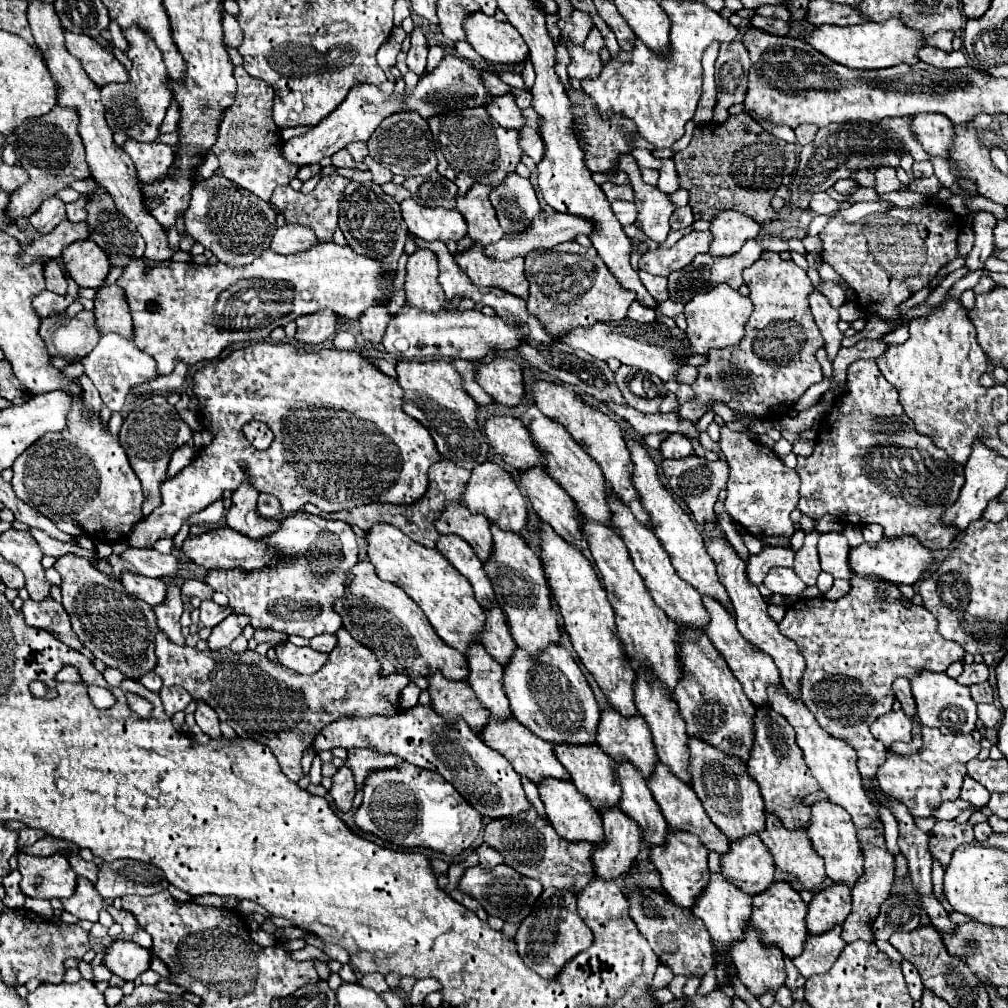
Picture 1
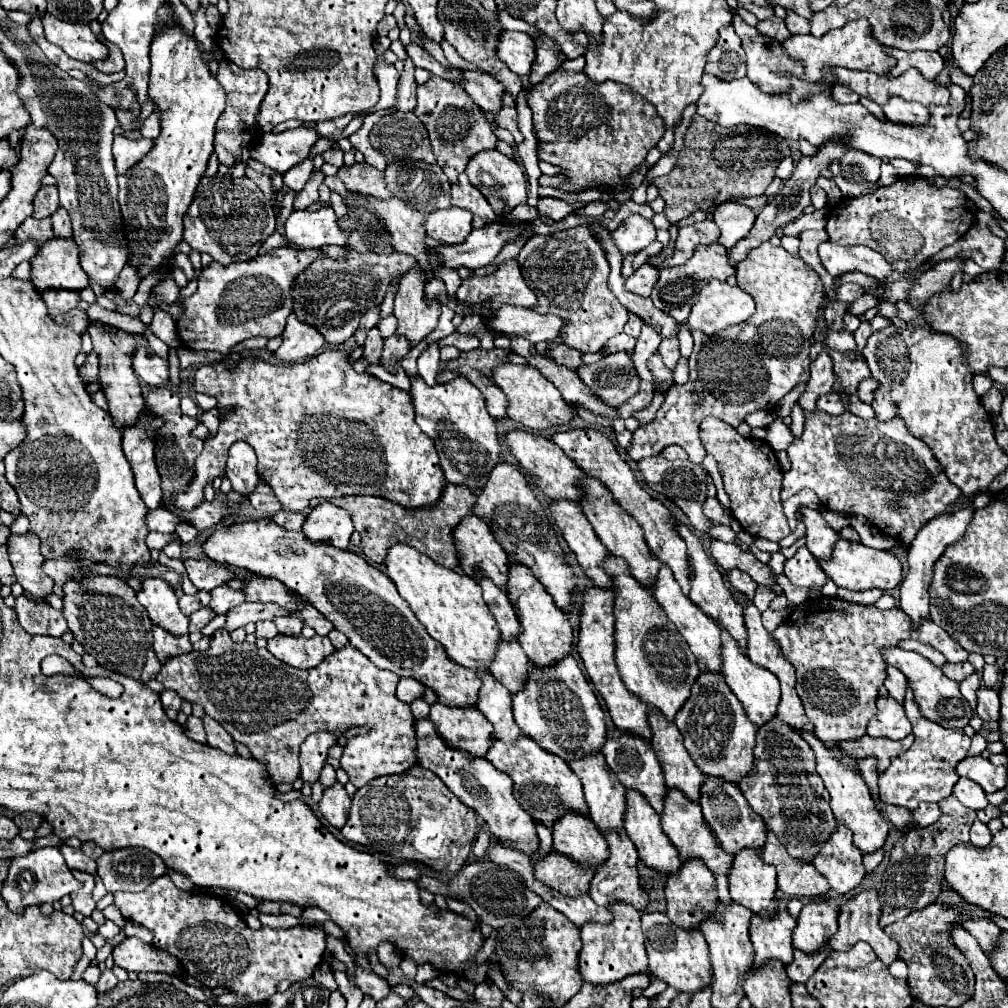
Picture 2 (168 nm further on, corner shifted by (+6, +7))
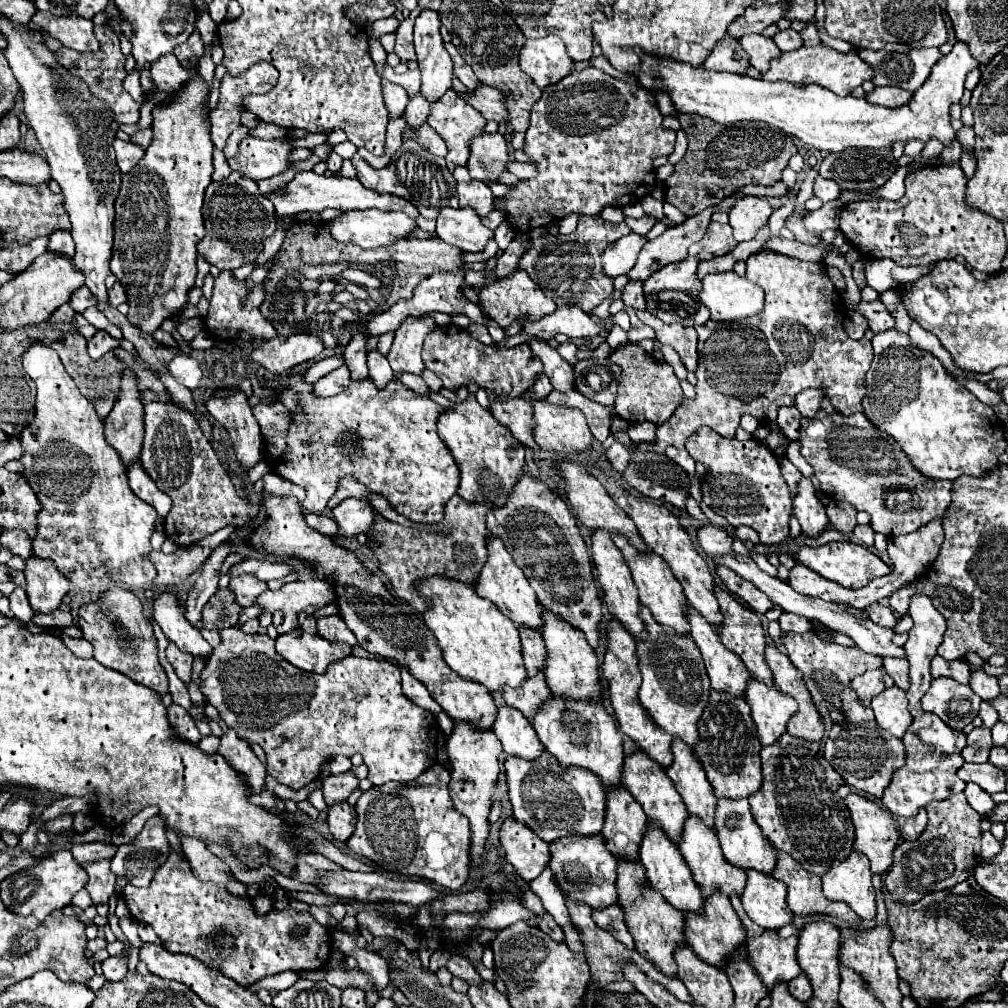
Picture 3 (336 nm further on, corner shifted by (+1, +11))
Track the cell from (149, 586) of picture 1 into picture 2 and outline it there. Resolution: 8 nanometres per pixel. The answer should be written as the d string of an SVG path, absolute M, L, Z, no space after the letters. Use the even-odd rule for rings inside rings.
M144 579L142 589L136 593L138 601L146 607L152 623L168 629L174 635L188 633L188 617L178 609L174 589L162 579Z

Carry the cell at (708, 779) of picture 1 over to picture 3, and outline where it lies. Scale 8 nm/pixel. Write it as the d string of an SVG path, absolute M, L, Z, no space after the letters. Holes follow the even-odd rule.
M719 799L717 803L717 815L715 815L715 825L717 825L717 837L721 841L721 849L723 849L723 857L739 867L739 869L755 869L761 871L765 875L773 873L773 867L777 863L777 851L771 847L771 843L767 843L767 839L761 835L759 825L755 823L751 809L749 809L749 801L747 799Z

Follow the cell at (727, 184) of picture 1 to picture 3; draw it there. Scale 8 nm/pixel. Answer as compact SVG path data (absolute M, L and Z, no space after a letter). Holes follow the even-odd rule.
M679 115L681 129L687 133L687 153L665 181L665 201L687 217L717 205L729 193L749 183L775 185L789 159L797 153L793 139L765 123L719 125L699 115Z

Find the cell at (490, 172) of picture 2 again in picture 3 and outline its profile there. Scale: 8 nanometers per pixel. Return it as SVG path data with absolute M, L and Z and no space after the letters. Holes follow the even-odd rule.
M481 133L471 141L471 155L467 161L467 169L473 177L485 181L485 183L495 183L501 173L507 171L507 161L509 161L509 151L505 137L499 133Z

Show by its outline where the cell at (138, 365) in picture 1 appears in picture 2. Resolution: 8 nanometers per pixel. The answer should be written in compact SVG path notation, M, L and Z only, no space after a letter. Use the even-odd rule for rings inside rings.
M138 347L132 353L132 371L148 385L168 383L168 361L160 359L150 347Z

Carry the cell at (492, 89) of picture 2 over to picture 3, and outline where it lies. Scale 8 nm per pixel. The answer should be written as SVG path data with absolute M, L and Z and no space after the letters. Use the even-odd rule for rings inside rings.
M445 41L445 49L447 49L447 53L449 53L451 59L453 59L453 77L457 77L467 89L475 89L475 87L479 85L479 79L475 77L473 69L463 61L463 57L459 55L459 51L455 49L453 43Z

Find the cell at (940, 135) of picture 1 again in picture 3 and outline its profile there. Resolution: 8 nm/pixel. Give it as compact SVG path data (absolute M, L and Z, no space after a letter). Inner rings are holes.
M875 87L871 93L865 95L865 99L883 107L901 107L911 101L911 95L911 91L905 91L901 87Z

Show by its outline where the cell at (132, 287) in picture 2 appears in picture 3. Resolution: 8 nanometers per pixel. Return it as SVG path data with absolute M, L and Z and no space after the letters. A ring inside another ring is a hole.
M115 283L115 285L109 289L107 299L109 299L109 305L113 305L113 307L117 307L117 305L121 305L121 303L127 301L127 295L125 295L125 289L121 287L121 283Z

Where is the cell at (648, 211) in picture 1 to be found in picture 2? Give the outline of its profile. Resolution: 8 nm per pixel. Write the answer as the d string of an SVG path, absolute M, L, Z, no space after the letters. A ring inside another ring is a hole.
M632 213L614 233L614 243L618 245L618 249L622 251L622 255L626 253L634 253L634 251L642 251L644 247L648 247L652 241L656 241L656 227L650 219Z

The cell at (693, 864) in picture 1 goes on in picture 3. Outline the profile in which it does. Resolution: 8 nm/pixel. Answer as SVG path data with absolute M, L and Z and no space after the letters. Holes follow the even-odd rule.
M711 895L705 899L705 911L703 915L697 915L697 913L685 913L687 921L685 921L685 937L687 937L687 943L689 947L695 951L695 955L713 965L713 967L719 967L721 971L725 971L727 967L727 959L739 949L745 945L745 927L741 923L741 919L737 917L735 909L731 907L731 901L725 899L725 895Z

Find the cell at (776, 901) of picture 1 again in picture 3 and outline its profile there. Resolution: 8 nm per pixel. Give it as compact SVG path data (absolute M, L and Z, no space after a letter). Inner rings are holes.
M773 931L747 939L749 961L767 989L777 983L789 983L801 973L797 963L797 943L799 941L795 935L789 939L779 939Z

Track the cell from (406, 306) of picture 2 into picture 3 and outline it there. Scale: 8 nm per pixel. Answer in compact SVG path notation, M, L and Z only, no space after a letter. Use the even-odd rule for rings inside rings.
M409 317L401 323L401 327L395 331L395 341L391 347L391 353L387 355L389 365L393 369L393 379L401 373L413 373L421 375L425 365L421 359L421 349L425 337L437 327L437 323L431 317Z

